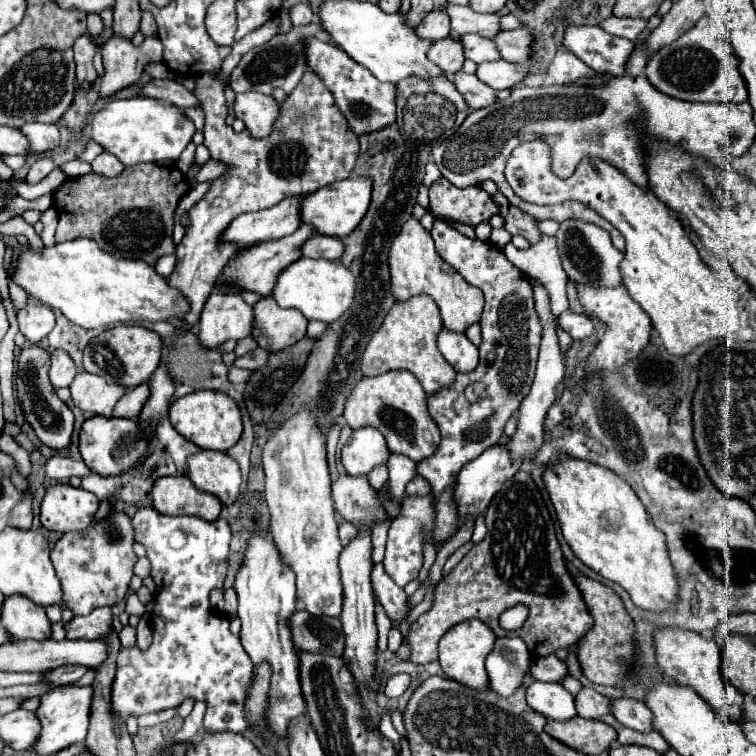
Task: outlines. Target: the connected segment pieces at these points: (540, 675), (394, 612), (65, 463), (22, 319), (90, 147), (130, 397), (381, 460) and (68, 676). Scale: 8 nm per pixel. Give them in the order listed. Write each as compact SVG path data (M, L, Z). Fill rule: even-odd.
M549 655L549 657L531 659L529 673L537 681L559 681L559 679L563 679L567 675L567 667L565 667L565 663L561 659L557 659L555 655Z
M375 563L371 571L371 585L373 585L373 595L375 601L379 601L387 615L393 621L393 627L399 627L403 619L409 615L409 605L407 605L407 595L405 591L385 573L383 563Z
M57 455L45 463L45 475L49 479L55 479L55 481L63 481L69 477L85 477L89 473L91 471L85 467L83 461L75 461L71 457L59 457Z
M29 303L29 305L25 305L19 311L17 321L19 321L21 333L27 337L29 343L39 343L55 327L53 309L41 305L41 303Z
M87 141L87 145L85 145L85 151L79 155L79 161L87 161L87 163L91 163L99 153L101 153L103 149L101 149L101 145L97 145L95 141Z
M147 383L145 385L137 385L133 389L127 389L125 395L119 399L119 403L113 409L115 417L125 417L125 419L135 419L141 413L141 405L145 403L145 399L149 397L149 389Z
M359 427L343 445L341 463L349 475L367 475L371 469L385 465L389 455L385 437L375 427Z
M61 665L57 669L53 669L47 679L55 685L67 685L73 681L79 681L83 675L87 673L87 669L83 665Z

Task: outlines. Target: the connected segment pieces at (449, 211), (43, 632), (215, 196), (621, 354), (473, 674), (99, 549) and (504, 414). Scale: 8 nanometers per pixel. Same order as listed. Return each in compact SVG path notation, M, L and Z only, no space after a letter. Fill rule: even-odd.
M443 177L429 187L429 201L433 217L451 217L467 225L489 221L489 217L497 213L491 195L479 185L461 189L453 187Z
M9 595L1 607L1 625L17 639L49 639L51 621L45 609L25 595Z
M279 19L267 21L263 27L233 43L232 52L223 61L221 73L203 73L195 79L193 95L199 99L199 105L205 111L205 145L211 151L213 159L229 165L229 171L213 179L203 199L189 209L191 227L187 227L183 241L177 247L177 263L175 271L169 275L169 285L177 289L189 303L189 311L181 319L185 325L195 325L199 321L203 305L213 293L221 269L235 255L235 247L229 247L229 243L221 247L217 239L221 239L221 231L225 231L225 227L237 215L261 211L277 205L285 197L317 191L317 187L347 179L357 163L357 137L353 131L349 131L345 117L337 111L331 91L325 89L321 79L317 79L317 75L311 71L305 71L295 91L279 103L279 117L275 119L273 129L267 137L257 139L247 129L243 133L235 133L232 126L227 125L228 107L224 95L225 86L222 84L229 79L241 57L257 45L269 41L277 29Z
M573 283L573 285L577 287L579 303L585 309L585 313L591 319L597 319L599 323L603 323L601 343L597 345L597 351L593 351L589 359L595 371L617 369L645 349L645 343L649 341L649 335L651 335L651 319L637 303L633 303L633 299L629 297L623 285L619 287L593 287L587 283Z
M469 619L453 625L441 639L439 639L439 663L445 671L445 675L453 681L465 683L467 687L485 689L487 683L487 671L485 671L485 657L493 649L495 633L481 621Z
M113 513L87 531L65 533L51 551L63 587L63 599L75 615L87 615L95 607L115 605L129 589L137 557L133 553L133 527L125 513Z
M443 221L433 223L431 237L441 259L485 295L479 321L483 335L479 365L471 373L457 373L451 385L427 395L427 411L441 431L441 443L431 457L417 463L417 473L431 483L431 491L437 499L445 499L445 495L453 491L457 471L501 439L505 423L517 413L521 399L529 393L541 343L541 321L533 307L533 291L527 277L507 261L499 247L487 241L473 241Z

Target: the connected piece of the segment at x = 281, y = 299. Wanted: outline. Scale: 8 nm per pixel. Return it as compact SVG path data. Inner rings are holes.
M297 259L289 267L285 267L279 275L277 281L271 289L271 297L277 301L279 307L285 309L297 309L301 311L309 321L317 319L323 323L331 323L339 319L353 303L355 295L355 283L353 283L353 273L345 271L341 263L337 261L313 261L313 259Z

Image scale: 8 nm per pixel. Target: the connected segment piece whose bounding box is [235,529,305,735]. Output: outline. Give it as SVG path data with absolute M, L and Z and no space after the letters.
M255 529L249 535L243 563L235 577L235 591L239 597L239 619L243 623L241 645L245 647L253 663L261 663L261 659L269 659L269 663L273 663L267 727L273 733L287 735L289 719L305 713L305 701L297 679L297 649L289 639L289 627L285 627L285 619L295 611L297 591L295 573L281 561L281 553L277 551L269 533Z

